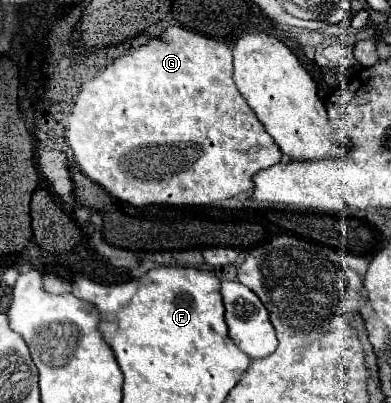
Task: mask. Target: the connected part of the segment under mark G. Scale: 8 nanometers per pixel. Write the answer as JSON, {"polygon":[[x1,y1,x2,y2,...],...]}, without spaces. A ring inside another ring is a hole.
{"polygon":[[177,24,149,44,117,58,93,80,87,80,75,100,67,130,73,162,87,168,85,176,103,186,113,198,135,208,209,206,239,194,250,194,251,176,277,164,281,152,239,94,231,78,231,62,233,56,227,44]]}

